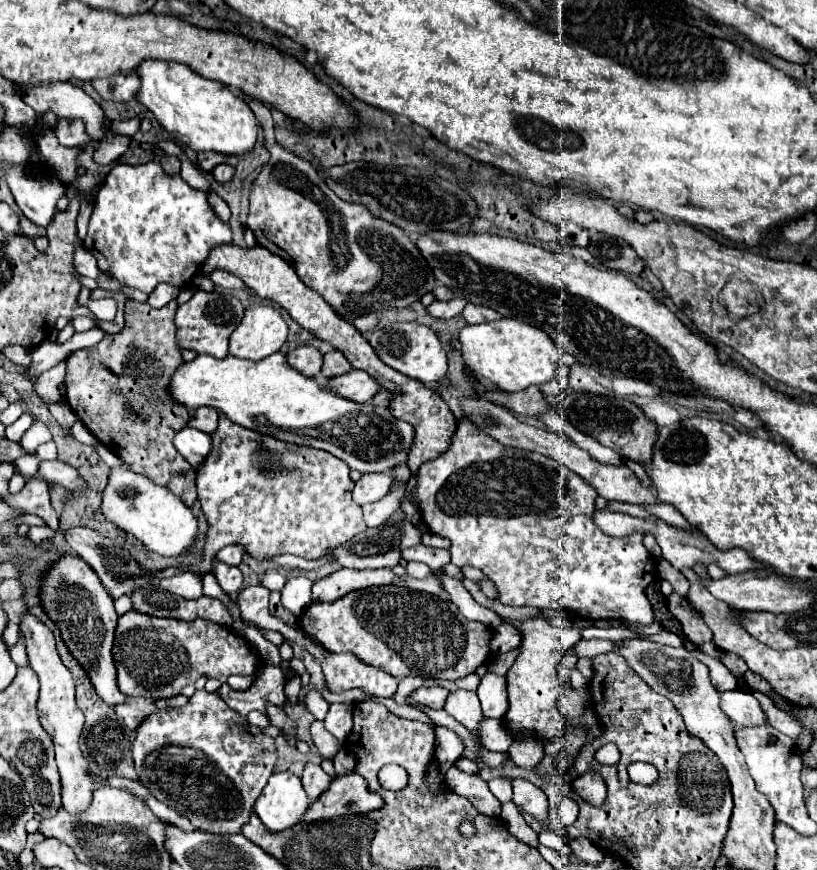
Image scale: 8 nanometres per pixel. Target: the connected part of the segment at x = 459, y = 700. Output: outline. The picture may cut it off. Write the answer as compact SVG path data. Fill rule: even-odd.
M468 690L450 692L446 702L444 702L444 710L452 718L456 718L462 726L470 728L478 738L478 722L484 716L482 716L482 710L480 710L480 700L474 692L468 692Z

